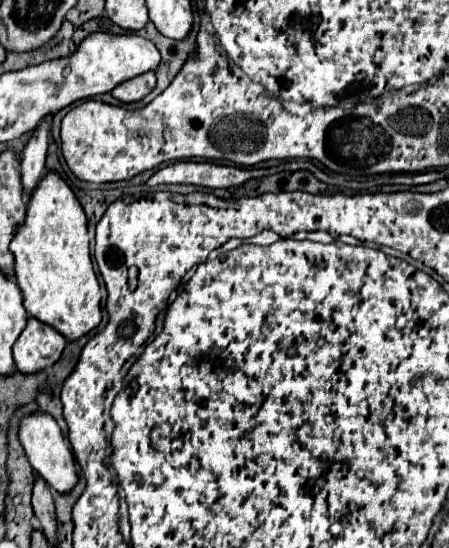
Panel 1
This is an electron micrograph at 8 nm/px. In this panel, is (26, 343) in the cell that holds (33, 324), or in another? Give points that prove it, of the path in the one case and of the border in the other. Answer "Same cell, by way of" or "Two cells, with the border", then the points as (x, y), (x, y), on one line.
Same cell, by way of (26, 334)

